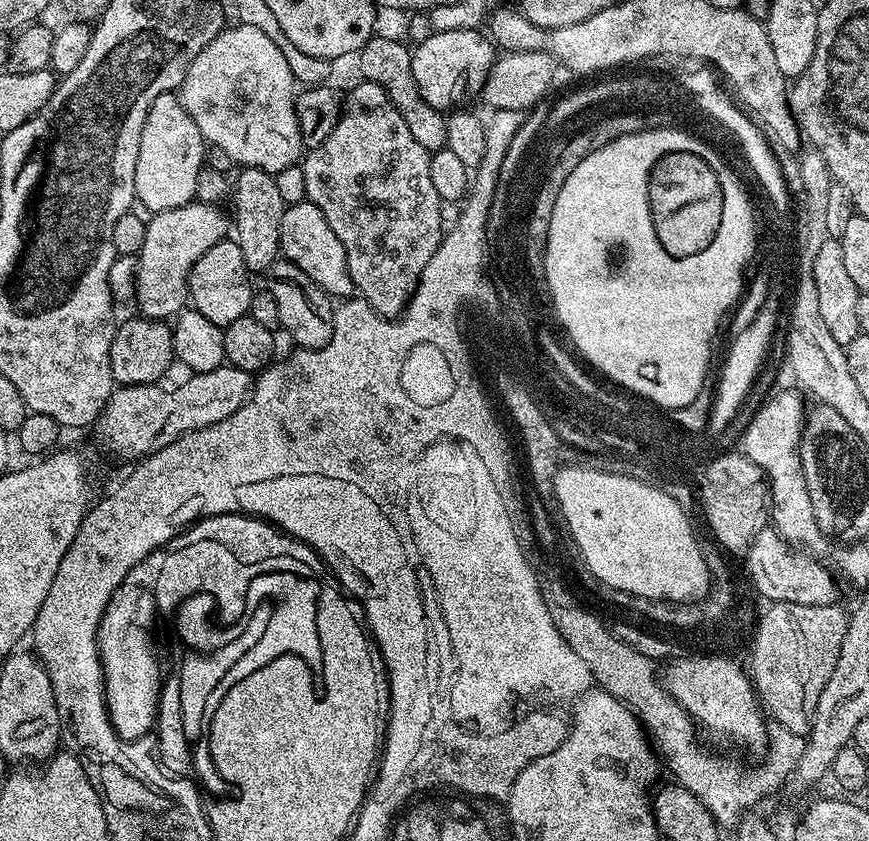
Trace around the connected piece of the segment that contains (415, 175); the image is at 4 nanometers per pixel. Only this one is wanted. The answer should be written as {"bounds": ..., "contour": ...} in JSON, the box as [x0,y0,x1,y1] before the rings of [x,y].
{"bounds":[302,80,443,318],"contour":[[[365,80],[359,81],[359,83],[348,94],[345,93],[341,116],[335,124],[334,130],[318,147],[311,149],[303,157],[302,167],[306,174],[306,199],[314,206],[318,206],[318,210],[322,210],[322,214],[326,214],[326,222],[330,222],[330,230],[334,230],[334,234],[338,234],[338,242],[342,242],[342,250],[346,250],[346,266],[352,279],[353,289],[359,293],[364,303],[372,307],[373,312],[377,312],[380,316],[396,318],[403,313],[408,303],[417,295],[422,270],[426,270],[426,262],[430,262],[430,258],[434,258],[440,240],[443,238],[442,201],[438,198],[438,190],[434,190],[434,182],[430,179],[430,154],[424,146],[415,141],[415,137],[411,135],[406,122],[402,119],[402,114],[399,114],[397,108],[390,102],[389,95],[377,83]]]}

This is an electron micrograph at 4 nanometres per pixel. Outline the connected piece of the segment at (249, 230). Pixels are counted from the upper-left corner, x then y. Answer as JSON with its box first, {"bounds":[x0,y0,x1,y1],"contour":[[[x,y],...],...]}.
{"bounds":[230,168,286,274],"contour":[[[240,168],[238,174],[240,177],[234,180],[234,191],[230,196],[232,208],[236,211],[234,239],[242,250],[242,258],[246,258],[249,273],[264,274],[280,256],[282,214],[286,205],[282,193],[278,190],[278,182],[273,173],[257,168]]]}

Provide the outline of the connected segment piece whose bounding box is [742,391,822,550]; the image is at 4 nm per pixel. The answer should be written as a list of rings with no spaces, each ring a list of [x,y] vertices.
[[[780,392],[769,395],[762,405],[752,415],[752,420],[743,429],[744,445],[742,451],[745,456],[754,462],[768,480],[770,489],[770,520],[777,532],[793,546],[803,546],[812,550],[822,533],[818,522],[814,518],[814,506],[810,506],[810,494],[806,490],[806,478],[802,474],[802,462],[800,461],[800,435],[804,429],[804,417],[806,415],[806,403],[796,392]]]

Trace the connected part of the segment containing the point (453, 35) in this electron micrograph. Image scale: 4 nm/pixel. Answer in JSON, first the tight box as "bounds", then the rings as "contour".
{"bounds":[412,26,498,110],"contour":[[[465,26],[462,30],[432,32],[415,45],[412,53],[414,82],[418,82],[418,90],[422,90],[422,98],[426,98],[430,106],[452,110],[467,105],[464,103],[483,89],[498,52],[491,39],[480,32],[475,32],[472,26]]]}

